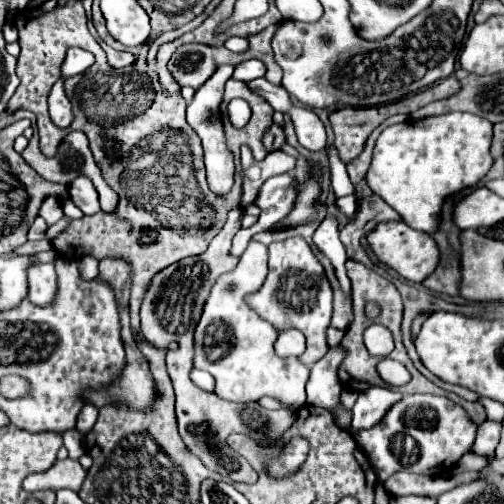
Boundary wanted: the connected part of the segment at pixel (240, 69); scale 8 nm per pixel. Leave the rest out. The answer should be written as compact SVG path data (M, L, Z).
M246 60L246 62L236 66L232 78L240 80L240 82L248 82L248 80L254 80L258 76L264 76L264 72L266 72L266 68L260 60Z

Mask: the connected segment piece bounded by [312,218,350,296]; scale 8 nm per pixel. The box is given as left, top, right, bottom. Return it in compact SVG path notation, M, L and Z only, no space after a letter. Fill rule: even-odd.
M324 218L322 224L316 228L314 236L312 236L314 246L318 246L318 250L330 258L332 266L334 267L336 278L340 282L342 292L348 296L350 294L350 280L346 273L345 262L346 252L344 246L338 238L338 226L334 218Z

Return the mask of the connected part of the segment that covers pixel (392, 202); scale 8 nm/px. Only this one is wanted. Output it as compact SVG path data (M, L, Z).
M450 112L388 126L376 140L366 182L406 224L432 232L440 220L444 196L476 184L492 166L492 124L470 112Z

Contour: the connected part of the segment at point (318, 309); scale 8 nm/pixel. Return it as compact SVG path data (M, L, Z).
M290 238L284 242L270 244L268 268L270 272L264 286L256 294L248 296L248 302L262 318L274 324L278 332L284 332L288 328L298 328L306 336L306 352L300 356L300 360L306 366L312 366L328 352L326 328L330 326L330 316L332 316L332 288L324 276L324 268L302 238Z

